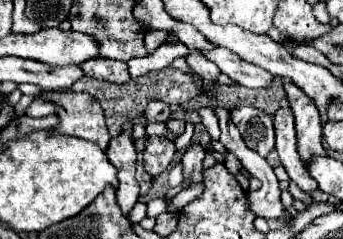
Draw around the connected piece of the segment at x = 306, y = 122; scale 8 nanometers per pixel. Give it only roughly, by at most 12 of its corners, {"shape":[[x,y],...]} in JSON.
{"shape":[[285,83],[295,115],[303,165],[327,155],[317,107],[297,85]]}

